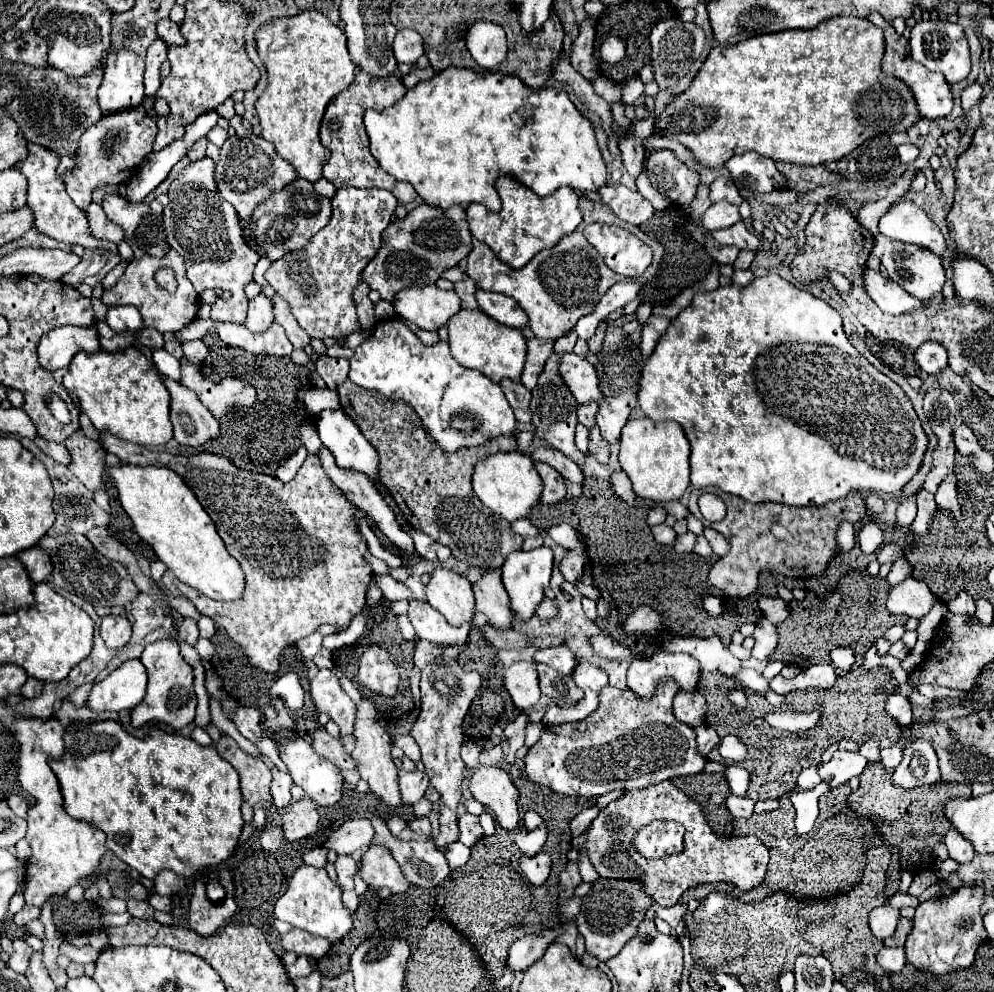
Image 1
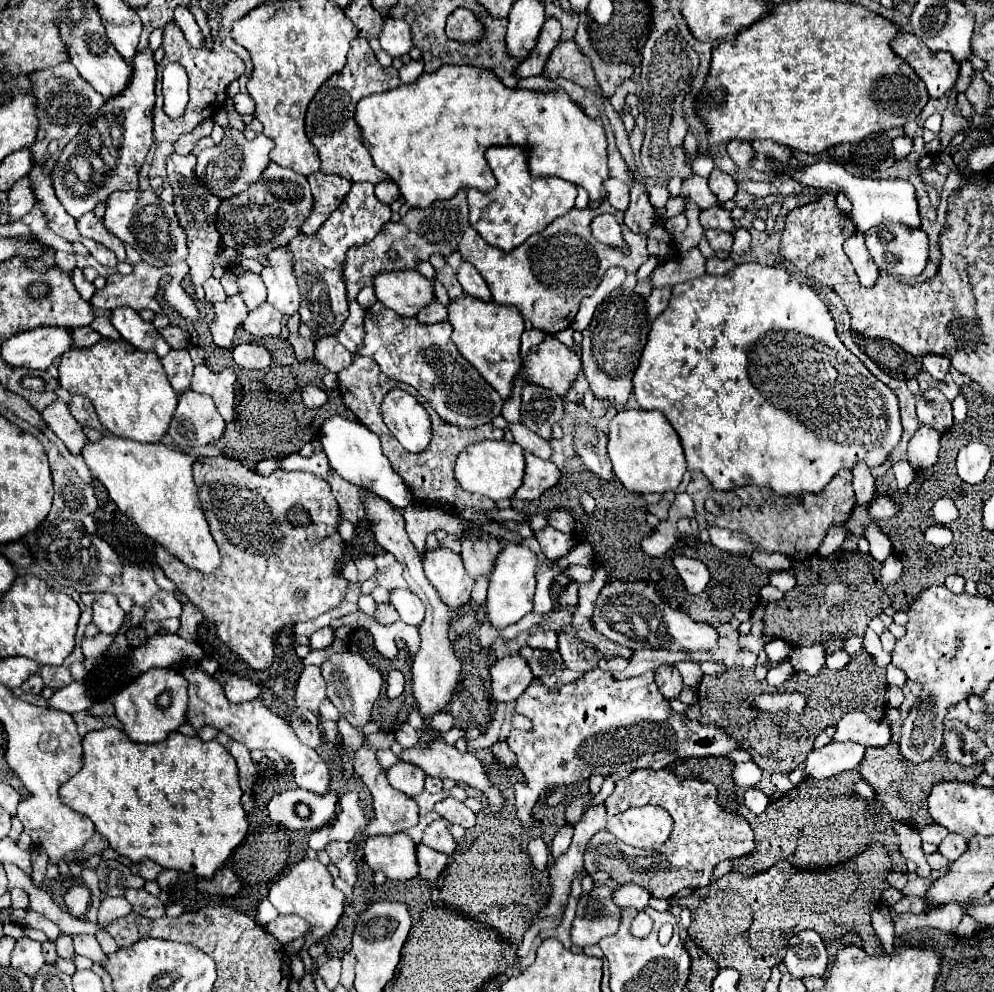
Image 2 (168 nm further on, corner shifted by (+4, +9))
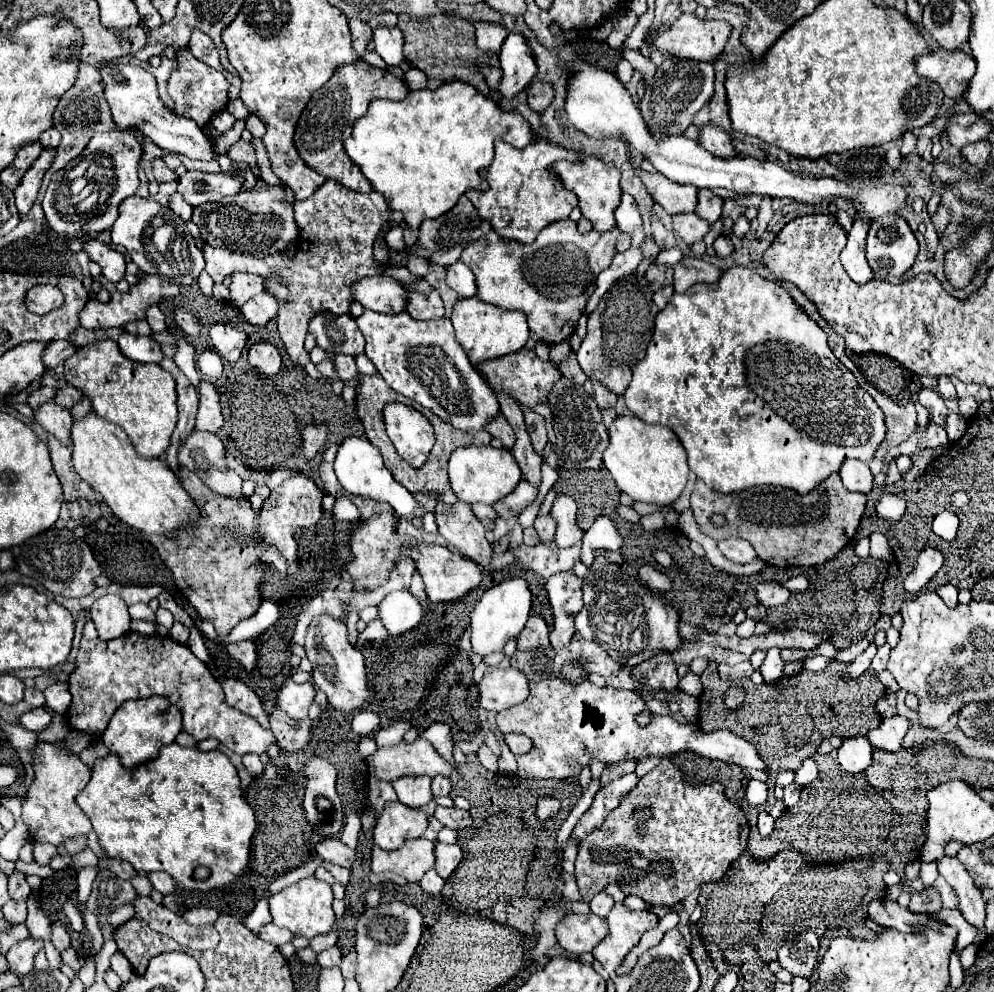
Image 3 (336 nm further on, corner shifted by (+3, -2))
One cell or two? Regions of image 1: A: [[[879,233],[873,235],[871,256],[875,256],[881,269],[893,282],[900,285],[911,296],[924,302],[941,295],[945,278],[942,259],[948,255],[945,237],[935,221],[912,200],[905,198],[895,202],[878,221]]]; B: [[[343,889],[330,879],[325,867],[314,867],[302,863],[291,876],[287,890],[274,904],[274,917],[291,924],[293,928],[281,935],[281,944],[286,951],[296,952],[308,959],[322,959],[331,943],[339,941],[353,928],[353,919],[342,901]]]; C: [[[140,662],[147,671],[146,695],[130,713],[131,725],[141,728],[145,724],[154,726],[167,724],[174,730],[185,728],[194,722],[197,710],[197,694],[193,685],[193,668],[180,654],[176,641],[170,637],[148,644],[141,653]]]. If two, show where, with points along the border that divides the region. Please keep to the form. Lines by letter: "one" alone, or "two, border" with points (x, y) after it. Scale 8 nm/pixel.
A: two, border (879, 233), (904, 242), (925, 246), (941, 259)
B: two, border (293, 928), (305, 929), (316, 935), (326, 937), (331, 942)
C: one

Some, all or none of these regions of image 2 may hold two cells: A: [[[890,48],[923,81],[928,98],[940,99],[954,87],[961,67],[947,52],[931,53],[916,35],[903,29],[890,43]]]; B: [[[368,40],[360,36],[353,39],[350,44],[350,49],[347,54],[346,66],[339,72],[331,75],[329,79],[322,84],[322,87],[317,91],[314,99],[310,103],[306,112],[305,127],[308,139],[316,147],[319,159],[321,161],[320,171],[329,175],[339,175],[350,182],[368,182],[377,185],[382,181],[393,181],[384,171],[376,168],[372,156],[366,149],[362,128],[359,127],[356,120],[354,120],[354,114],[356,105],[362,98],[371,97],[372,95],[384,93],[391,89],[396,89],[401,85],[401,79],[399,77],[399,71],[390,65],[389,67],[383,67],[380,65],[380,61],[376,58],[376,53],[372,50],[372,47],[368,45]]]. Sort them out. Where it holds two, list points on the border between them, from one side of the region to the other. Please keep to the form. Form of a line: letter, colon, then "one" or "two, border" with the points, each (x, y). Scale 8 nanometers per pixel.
A: one
B: one

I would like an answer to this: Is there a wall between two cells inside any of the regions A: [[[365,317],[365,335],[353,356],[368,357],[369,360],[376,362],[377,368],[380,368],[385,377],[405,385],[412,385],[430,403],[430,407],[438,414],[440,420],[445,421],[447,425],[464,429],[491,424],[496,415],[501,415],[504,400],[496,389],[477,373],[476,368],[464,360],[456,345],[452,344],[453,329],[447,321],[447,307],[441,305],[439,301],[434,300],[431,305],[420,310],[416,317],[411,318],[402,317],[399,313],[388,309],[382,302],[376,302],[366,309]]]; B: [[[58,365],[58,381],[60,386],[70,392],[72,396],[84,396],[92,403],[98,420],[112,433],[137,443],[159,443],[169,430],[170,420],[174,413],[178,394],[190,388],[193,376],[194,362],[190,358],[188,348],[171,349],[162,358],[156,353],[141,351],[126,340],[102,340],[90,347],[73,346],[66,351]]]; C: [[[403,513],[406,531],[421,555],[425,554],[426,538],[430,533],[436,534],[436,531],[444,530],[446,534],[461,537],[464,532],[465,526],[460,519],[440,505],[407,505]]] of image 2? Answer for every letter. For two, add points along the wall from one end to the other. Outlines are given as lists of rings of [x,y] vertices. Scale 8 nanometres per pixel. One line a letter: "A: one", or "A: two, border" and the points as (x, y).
A: two, border (414, 317), (420, 322), (427, 324), (446, 320)
B: two, border (160, 358), (159, 360), (171, 387), (177, 394)
C: one

